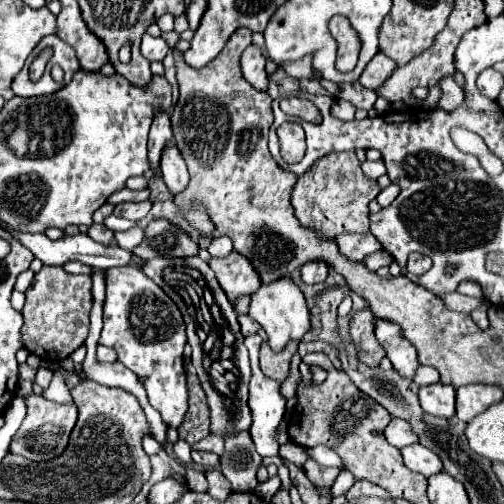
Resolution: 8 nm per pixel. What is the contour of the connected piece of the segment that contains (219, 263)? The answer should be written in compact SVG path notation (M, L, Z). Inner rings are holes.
M230 252L224 258L212 258L208 264L216 272L216 278L232 304L238 296L254 294L262 286L258 272L250 266L250 260L238 252Z

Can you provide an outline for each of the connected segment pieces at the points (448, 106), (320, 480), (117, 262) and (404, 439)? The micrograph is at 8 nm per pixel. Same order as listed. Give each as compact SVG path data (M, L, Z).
M448 76L448 78L444 78L444 80L440 82L440 90L442 90L442 96L440 96L440 100L438 100L438 106L440 106L442 110L454 110L454 108L458 108L458 106L462 104L464 92L462 92L462 88L454 82L452 76Z
M308 458L304 462L304 470L306 470L308 480L312 480L312 484L316 484L316 486L332 486L334 480L336 480L336 476L338 476L338 472L340 472L338 468L322 466L322 464L318 464L312 458Z
M2 226L4 230L8 230L18 242L22 242L22 246L26 246L38 260L42 260L44 266L62 266L68 260L78 260L82 264L88 264L96 270L106 270L112 266L128 266L132 264L132 252L122 250L118 246L106 246L106 244L98 244L94 242L88 234L76 234L76 236L64 236L60 240L50 240L46 234L26 234L26 232L16 232L8 226Z
M392 418L390 420L390 424L384 430L384 436L396 448L404 448L408 444L416 444L418 442L418 436L412 432L410 424L406 420L400 420L400 418Z

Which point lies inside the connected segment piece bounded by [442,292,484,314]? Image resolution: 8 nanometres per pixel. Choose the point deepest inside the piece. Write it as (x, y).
(456, 301)

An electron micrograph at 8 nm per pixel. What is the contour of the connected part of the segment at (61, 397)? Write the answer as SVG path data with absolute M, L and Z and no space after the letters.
M56 372L54 374L54 378L52 378L52 382L50 382L50 386L46 388L46 390L42 390L42 394L40 394L42 398L46 398L46 400L52 400L52 402L72 402L72 396L70 396L70 388L66 386L66 382L64 382L64 376L60 374L60 372Z

